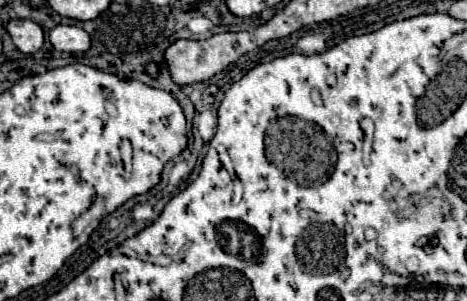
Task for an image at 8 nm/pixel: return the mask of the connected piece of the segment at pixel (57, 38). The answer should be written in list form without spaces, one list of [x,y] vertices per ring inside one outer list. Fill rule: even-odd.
[[[58,24],[48,38],[50,44],[60,52],[86,52],[90,48],[90,36],[80,26]]]

